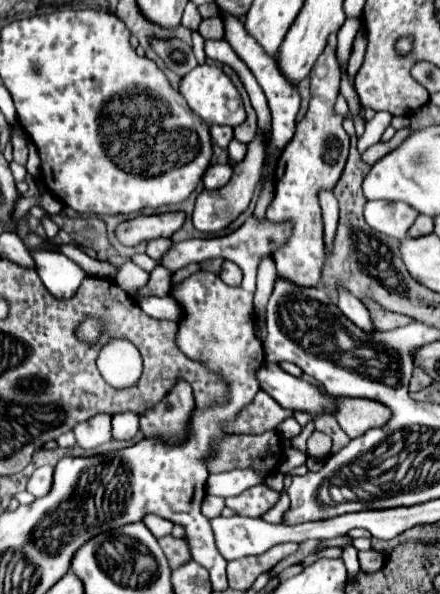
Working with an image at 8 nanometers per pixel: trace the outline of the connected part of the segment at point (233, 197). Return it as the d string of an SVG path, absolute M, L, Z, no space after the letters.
M258 130L256 140L248 146L246 160L234 166L234 176L230 178L230 182L220 190L206 190L204 194L200 192L200 196L196 198L196 206L194 206L194 212L192 212L194 228L200 230L200 232L218 232L218 230L224 230L228 224L232 224L248 208L248 204L252 200L252 194L254 194L254 188L262 178L264 160L266 160L266 144L264 144L262 132Z

